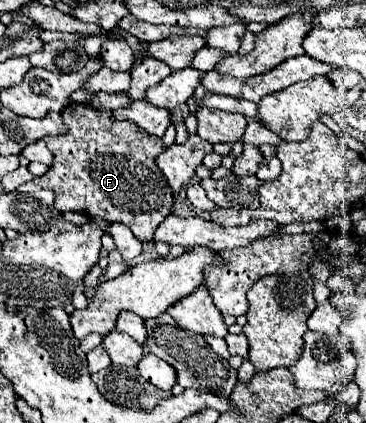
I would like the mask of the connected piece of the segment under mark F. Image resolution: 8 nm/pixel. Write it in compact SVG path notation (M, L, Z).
M69 104L63 110L63 124L67 126L67 134L59 136L45 136L43 142L53 152L53 164L49 170L31 181L23 184L17 191L31 193L41 189L55 192L55 208L59 212L81 212L89 218L99 216L107 222L123 222L127 224L135 238L141 242L151 242L155 228L171 214L173 210L173 194L171 188L163 176L163 172L157 168L155 158L167 148L161 138L149 136L145 130L141 130L133 122L115 122L111 120L109 112L95 110L91 104Z

